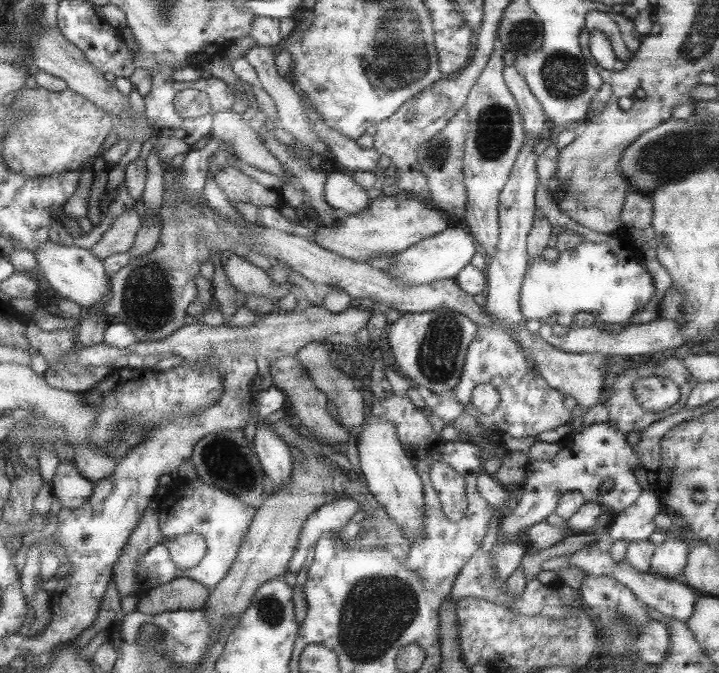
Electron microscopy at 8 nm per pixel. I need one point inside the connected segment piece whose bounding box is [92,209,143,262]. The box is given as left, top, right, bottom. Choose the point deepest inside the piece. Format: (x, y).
(122, 237)

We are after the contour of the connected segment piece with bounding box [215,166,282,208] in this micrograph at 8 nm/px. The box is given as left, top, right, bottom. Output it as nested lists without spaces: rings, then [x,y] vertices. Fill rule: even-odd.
[[[226,166],[215,178],[219,187],[228,194],[233,204],[244,202],[261,208],[275,208],[276,204],[282,201],[278,190],[263,186],[252,176],[244,174],[241,168]]]

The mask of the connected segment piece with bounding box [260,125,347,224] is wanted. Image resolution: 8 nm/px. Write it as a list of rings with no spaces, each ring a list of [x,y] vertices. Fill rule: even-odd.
[[[266,125],[260,130],[264,142],[272,147],[274,155],[296,176],[298,186],[310,196],[313,207],[318,210],[323,219],[335,224],[337,220],[346,218],[347,215],[342,210],[334,209],[334,206],[326,201],[325,189],[330,175],[314,169],[308,160],[293,152],[293,147],[279,142],[269,129],[270,126]]]

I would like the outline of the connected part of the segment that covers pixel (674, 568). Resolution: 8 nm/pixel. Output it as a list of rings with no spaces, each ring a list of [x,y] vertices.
[[[672,534],[662,545],[655,547],[650,573],[667,579],[681,574],[687,563],[689,549],[683,539]]]

